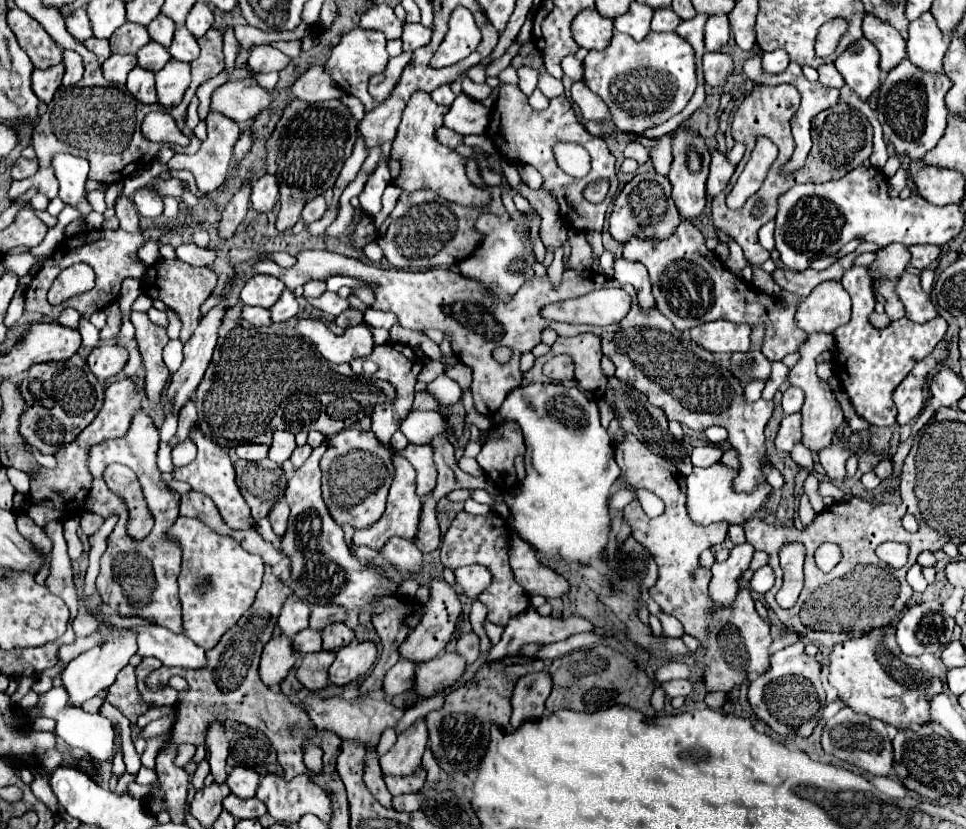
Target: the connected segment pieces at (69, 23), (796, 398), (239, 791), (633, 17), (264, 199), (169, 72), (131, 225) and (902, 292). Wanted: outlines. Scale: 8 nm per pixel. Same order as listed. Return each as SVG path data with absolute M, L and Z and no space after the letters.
M77 9L77 11L73 11L71 15L67 15L67 17L65 17L65 27L67 27L67 31L69 31L79 43L87 41L87 39L93 35L93 33L91 33L91 23L87 21L85 9Z
M789 387L785 391L785 395L783 395L783 411L785 411L785 415L801 411L801 405L803 405L803 391L799 387Z
M235 767L229 773L225 783L233 795L249 799L249 797L255 797L255 791L259 785L259 773L255 769L249 769L249 767Z
M633 1L629 11L615 19L615 29L619 33L631 35L635 41L643 41L647 37L647 33L649 33L651 17L653 17L653 9L651 7Z
M269 173L259 177L251 185L251 205L259 213L269 213L277 203L277 195L279 195L279 185L275 177L271 177Z
M171 59L157 75L155 75L155 83L157 83L157 103L171 109L177 107L183 99L185 89L189 87L191 81L191 73L189 73L189 65Z
M119 195L119 199L117 199L117 217L121 221L121 229L125 229L129 233L143 233L143 229L139 227L139 215L137 215L133 203L123 195Z
M904 272L897 285L895 285L895 293L901 299L903 307L905 307L905 315L915 321L915 323L927 323L931 319L935 319L939 313L933 307L929 295L921 289L921 279L919 276Z

